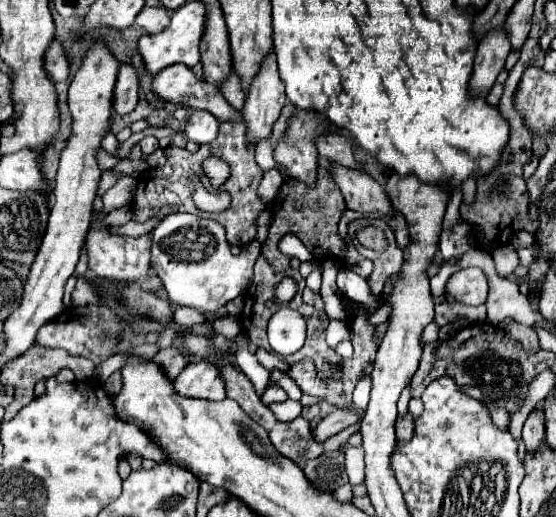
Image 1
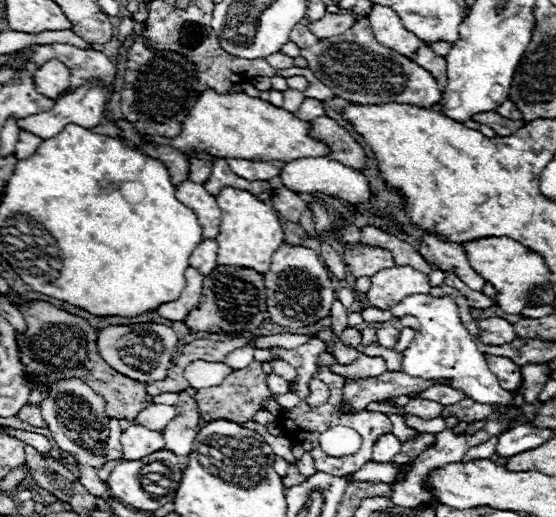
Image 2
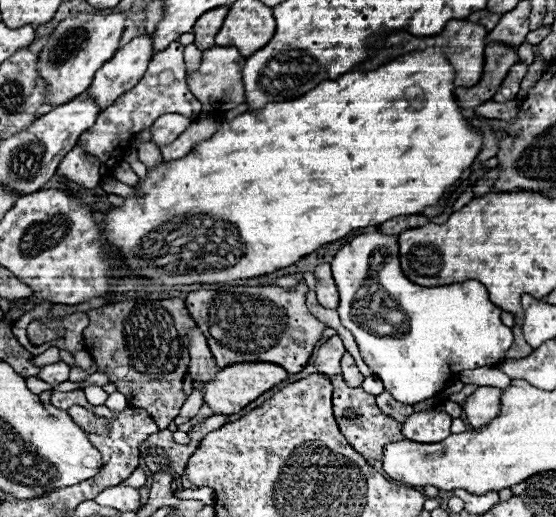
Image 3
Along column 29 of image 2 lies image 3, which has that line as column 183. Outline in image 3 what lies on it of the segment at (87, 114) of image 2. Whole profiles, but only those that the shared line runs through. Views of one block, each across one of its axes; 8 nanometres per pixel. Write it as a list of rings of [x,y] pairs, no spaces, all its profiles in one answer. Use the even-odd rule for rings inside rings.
[[[164,114],[150,126],[150,142],[154,142],[156,146],[170,144],[178,138],[178,134],[182,134],[190,126],[190,122],[190,118],[180,114]]]

